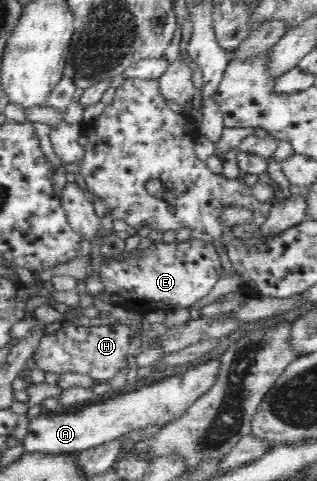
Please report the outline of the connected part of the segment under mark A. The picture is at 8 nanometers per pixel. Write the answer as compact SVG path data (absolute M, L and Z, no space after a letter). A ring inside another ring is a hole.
M211 358L203 364L188 366L181 374L167 376L160 382L140 389L119 393L105 402L85 405L75 413L39 414L29 421L27 435L21 441L22 453L74 456L86 449L120 439L129 431L151 424L163 425L178 418L196 399L207 393L217 379L220 358Z

